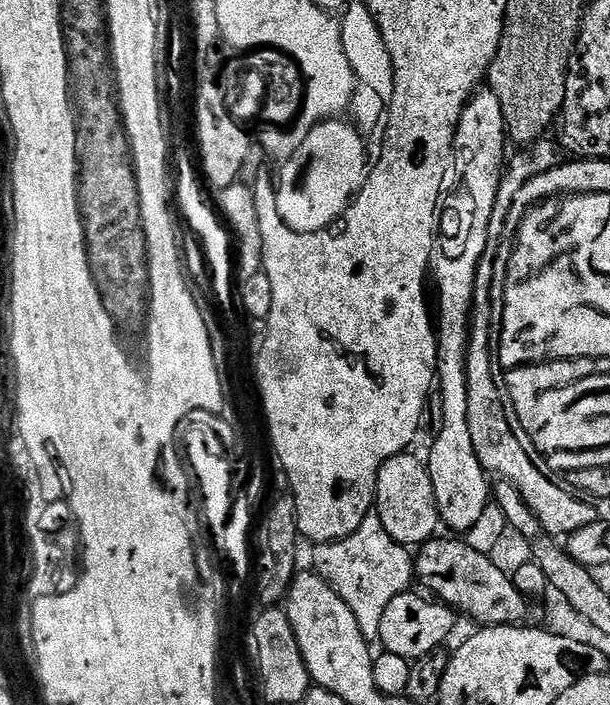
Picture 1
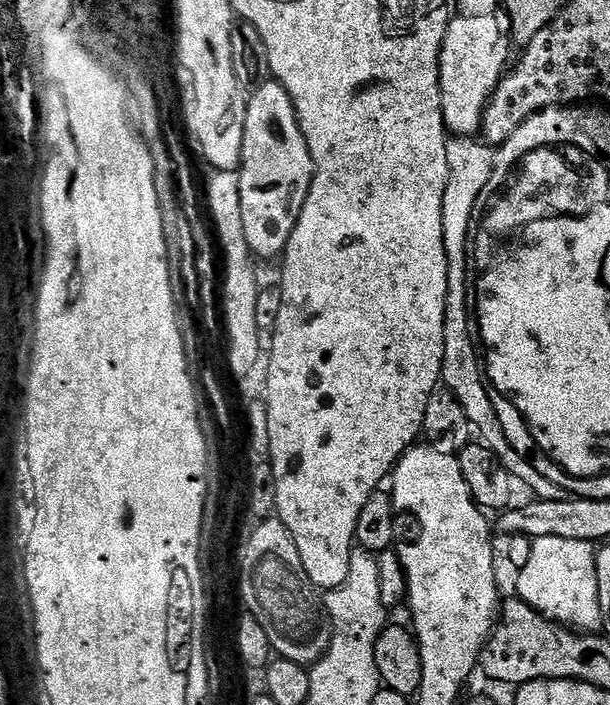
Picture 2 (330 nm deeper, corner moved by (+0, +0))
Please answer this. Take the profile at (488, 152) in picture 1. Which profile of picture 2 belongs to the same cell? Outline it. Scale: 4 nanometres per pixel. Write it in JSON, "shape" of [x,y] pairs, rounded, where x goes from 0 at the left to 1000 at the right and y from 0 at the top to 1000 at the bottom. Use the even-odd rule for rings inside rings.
{"shape":[[[820,9],[780,11],[762,23],[739,24],[728,51],[728,68],[721,72],[725,162],[736,189],[754,196],[774,196],[789,186],[793,157],[834,95],[833,72],[843,68],[838,50],[833,18]]]}

